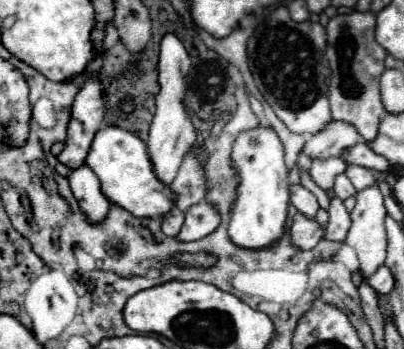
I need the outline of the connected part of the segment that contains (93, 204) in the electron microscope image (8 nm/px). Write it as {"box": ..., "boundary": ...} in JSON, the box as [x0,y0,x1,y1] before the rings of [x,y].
{"box":[69,165,109,223],"boundary":[[[81,165],[77,169],[71,169],[69,185],[87,219],[91,223],[103,221],[109,209],[109,199],[103,195],[97,175],[87,165]]]}

